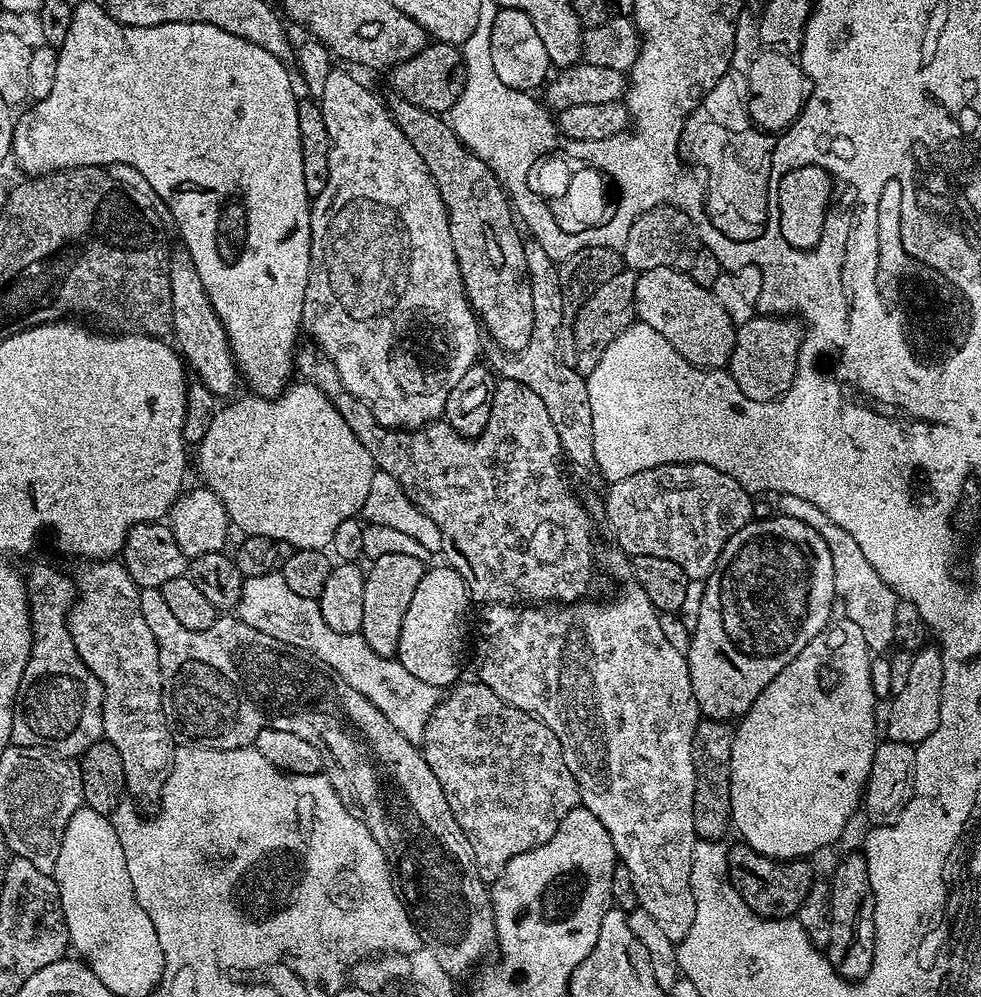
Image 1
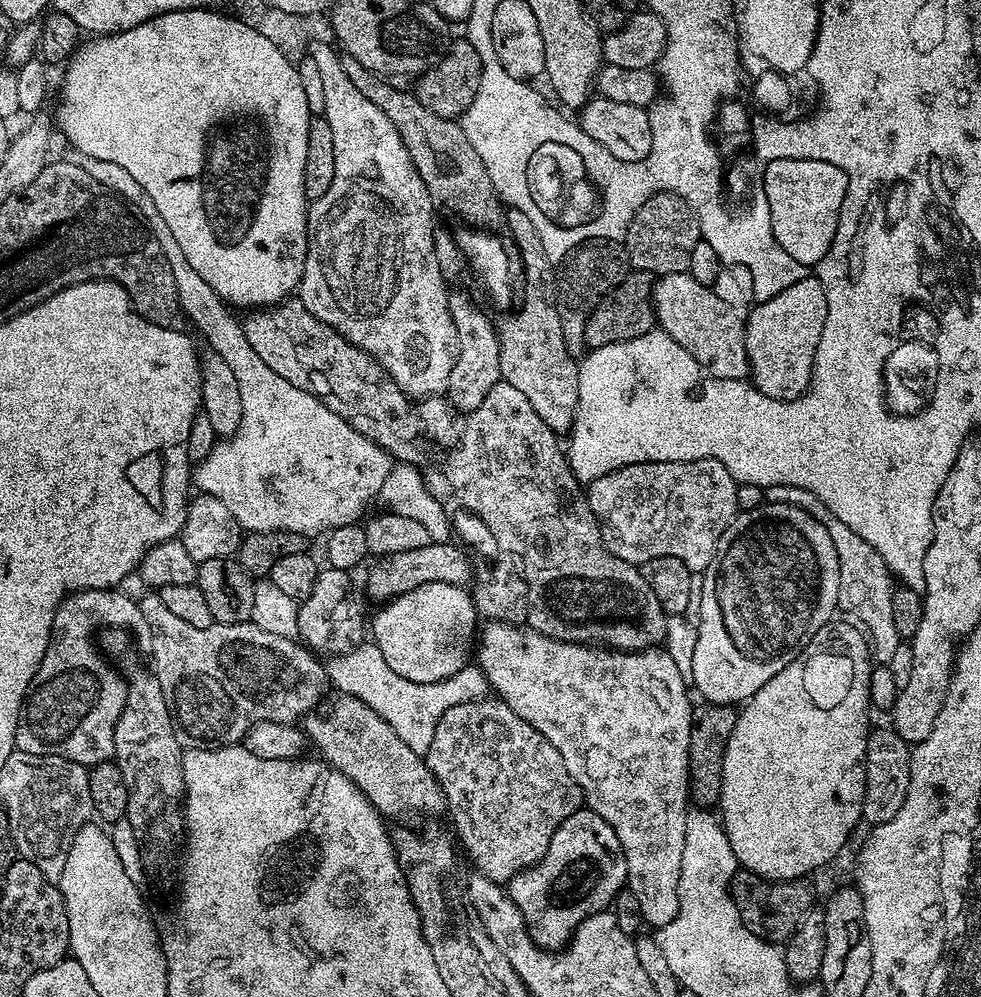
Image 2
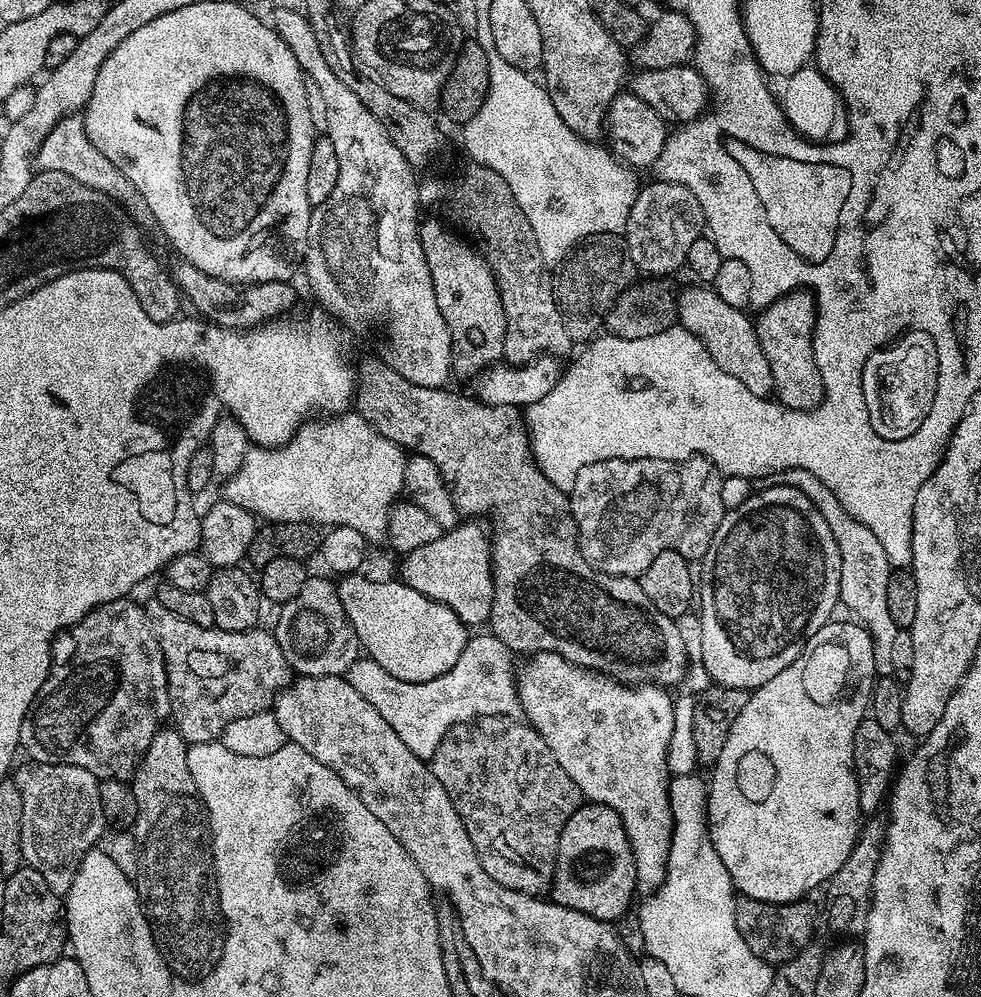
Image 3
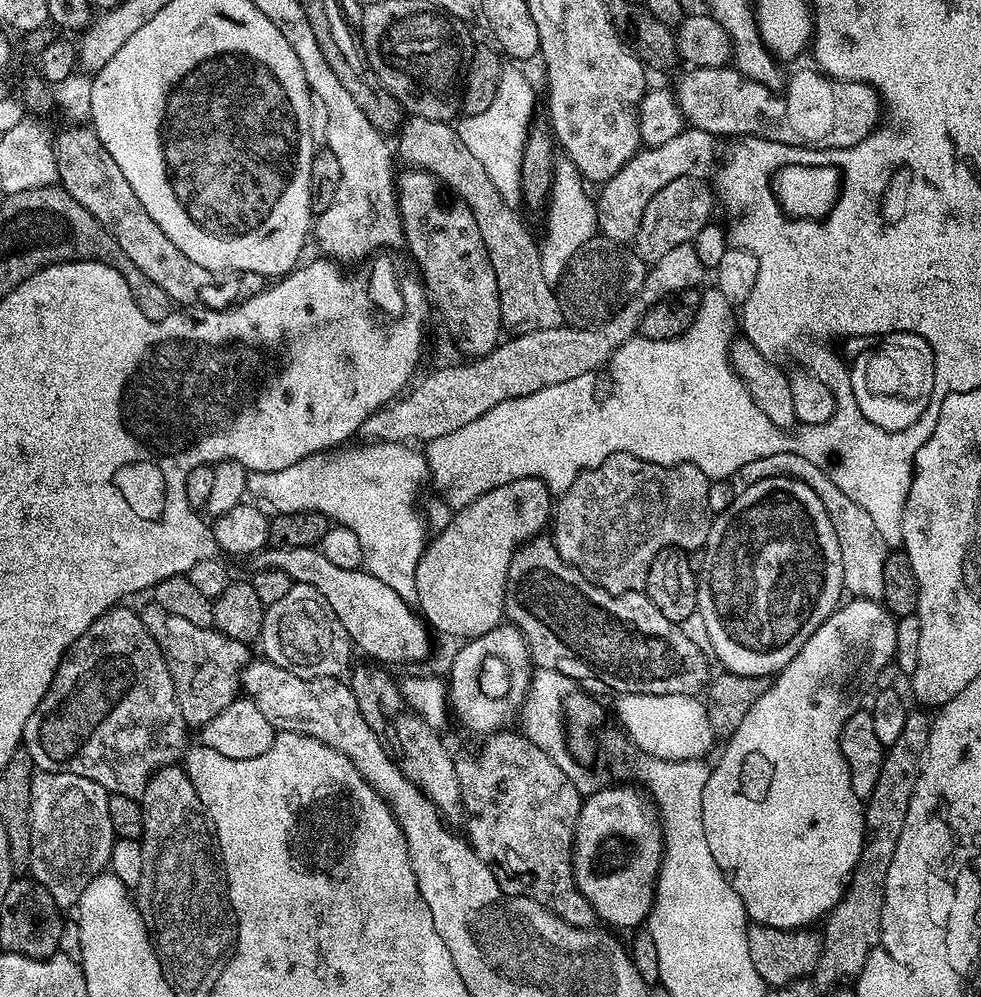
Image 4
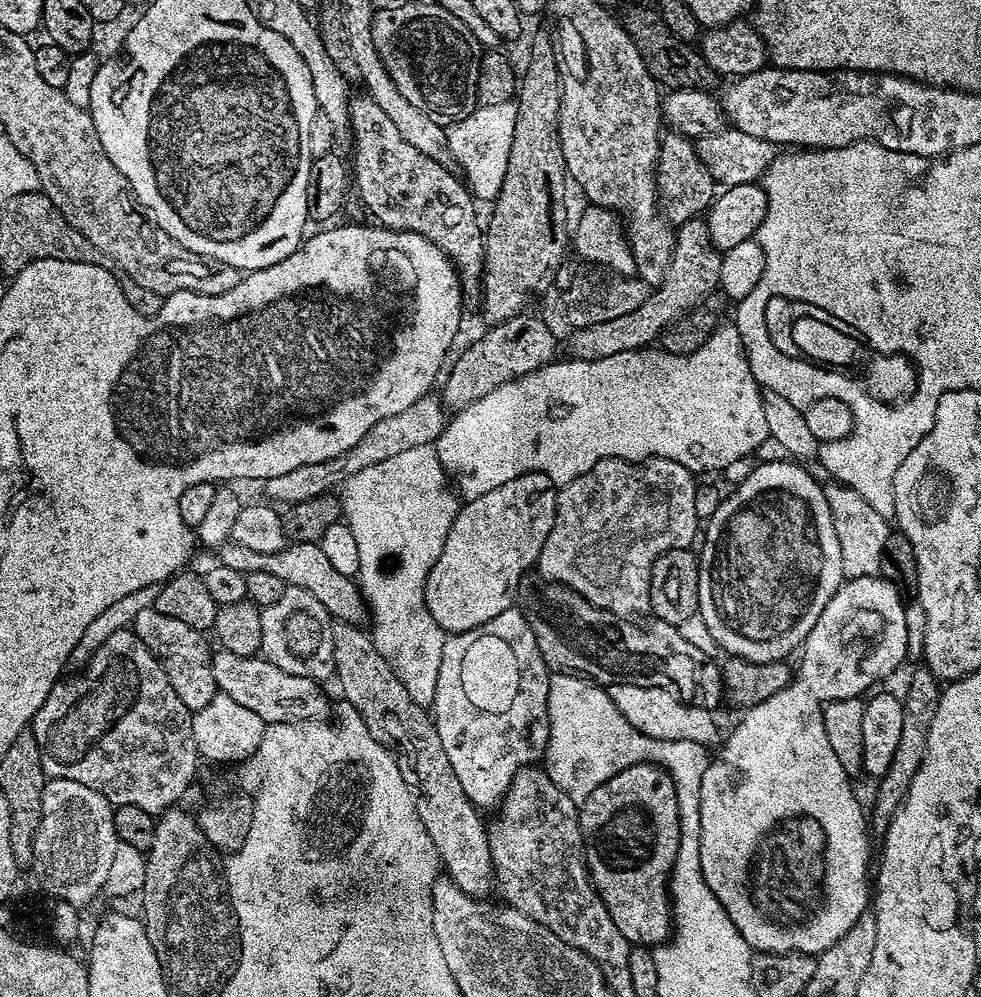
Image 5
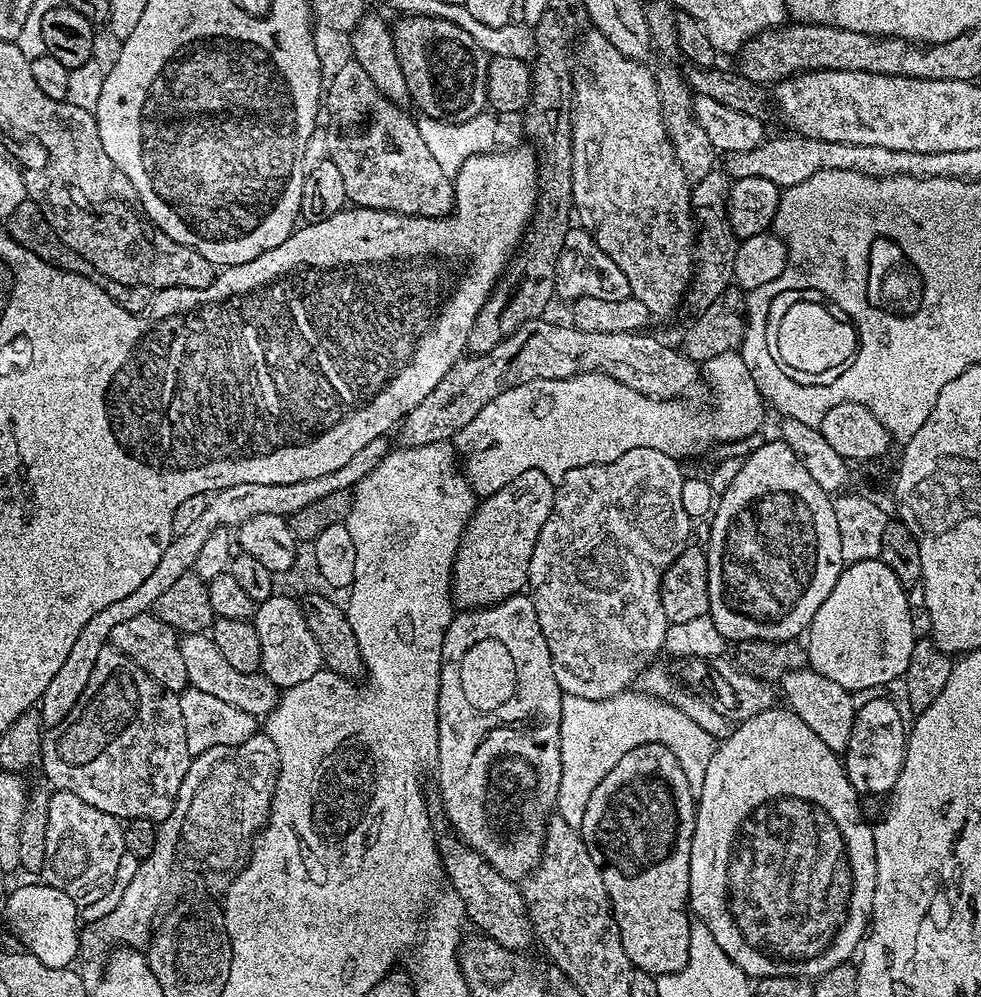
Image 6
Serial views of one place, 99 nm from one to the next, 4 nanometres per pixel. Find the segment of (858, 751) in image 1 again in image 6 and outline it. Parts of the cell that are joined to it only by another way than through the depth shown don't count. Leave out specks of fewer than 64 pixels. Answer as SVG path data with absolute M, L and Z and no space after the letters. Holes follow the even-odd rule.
M879 559L854 562L845 567L834 590L830 590L830 598L818 606L818 614L814 614L806 633L808 662L812 669L825 674L856 672L857 678L868 680L872 688L879 684L892 684L895 680L897 683L903 677L906 666L910 666L910 654L916 642L911 628L908 592L900 585L898 578L894 578L894 570ZM773 706L767 708L764 712L759 712L757 716L749 716L741 719L728 733L728 736L721 739L716 745L716 753L710 761L710 766L706 766L706 779L702 782L702 790L698 794L696 802L696 825L694 826L694 838L690 846L690 886L688 887L688 902L691 911L707 926L710 934L714 934L714 938L718 942L718 946L722 946L722 950L726 950L726 954L734 961L734 963L744 971L750 978L756 980L764 980L768 976L799 976L801 978L819 978L827 974L830 970L834 970L834 966L849 963L857 955L856 947L861 947L862 941L865 939L866 933L870 927L872 918L872 903L874 902L874 886L876 885L876 847L874 846L874 838L872 837L873 825L864 821L864 816L860 813L861 797L850 784L841 757L837 753L830 750L830 746L826 746L826 742L822 742L822 738L818 738L818 734L814 734L814 730L810 730L810 726L806 726L806 722L802 722L802 718L798 718L787 707Z

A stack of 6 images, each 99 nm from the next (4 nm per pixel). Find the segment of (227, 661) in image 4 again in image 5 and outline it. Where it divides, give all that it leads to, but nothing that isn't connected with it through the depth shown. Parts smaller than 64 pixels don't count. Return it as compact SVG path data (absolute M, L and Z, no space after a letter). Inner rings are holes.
M154 606L140 611L130 628L136 633L136 637L158 657L166 678L170 678L170 686L174 686L174 694L182 698L189 712L196 712L217 696L218 689L212 673L214 652L213 649L208 649L201 632L185 626L174 618L166 618L166 614L158 614Z

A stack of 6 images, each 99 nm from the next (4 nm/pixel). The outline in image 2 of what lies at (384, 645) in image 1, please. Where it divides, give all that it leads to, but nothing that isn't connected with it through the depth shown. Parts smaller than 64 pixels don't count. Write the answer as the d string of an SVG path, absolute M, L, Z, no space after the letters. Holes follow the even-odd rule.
M431 542L416 550L403 550L401 553L390 553L388 556L379 557L375 561L376 565L368 572L369 594L374 599L380 600L376 602L387 602L431 580L450 578L454 584L467 585L473 579L469 553L455 543L454 545L448 543L452 542Z

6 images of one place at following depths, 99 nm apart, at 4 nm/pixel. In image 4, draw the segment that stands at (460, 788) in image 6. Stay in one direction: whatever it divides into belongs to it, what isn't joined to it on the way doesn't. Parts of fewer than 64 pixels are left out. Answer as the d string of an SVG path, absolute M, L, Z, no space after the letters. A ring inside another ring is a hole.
M502 622L490 634L482 634L473 640L463 641L459 645L456 657L452 660L452 669L446 675L448 687L448 703L451 715L456 718L468 732L503 732L509 727L508 724L513 719L517 719L520 706L528 696L528 687L532 681L534 665L532 656L528 653L528 643L524 641L524 636L514 625Z

